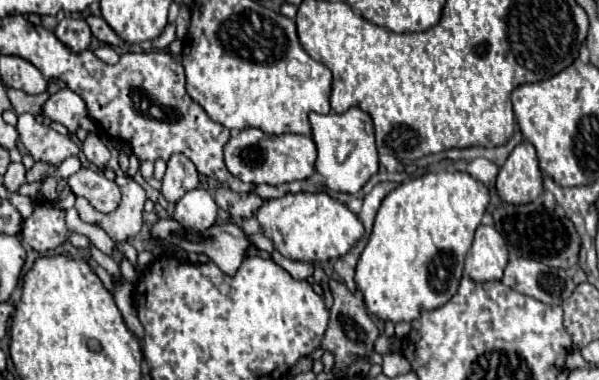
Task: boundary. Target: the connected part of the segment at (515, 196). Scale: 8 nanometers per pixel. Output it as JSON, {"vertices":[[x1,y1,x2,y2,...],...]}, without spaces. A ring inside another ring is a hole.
{"vertices":[[529,141,519,143,499,169,497,195,505,203,523,205,535,201,543,193,543,175,537,165,535,147]]}

